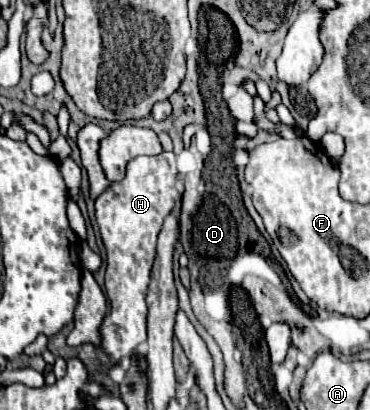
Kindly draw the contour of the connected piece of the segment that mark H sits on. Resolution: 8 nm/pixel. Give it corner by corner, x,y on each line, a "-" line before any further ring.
161,152
159,156
133,158
127,166
125,178
121,182
111,182
95,200
95,220
107,252
105,292
110,302
109,313
101,324
101,346
97,348
105,370
119,366
125,356
131,358
137,346
147,338
145,294
155,258
155,242
165,216
173,210
179,198
176,155

